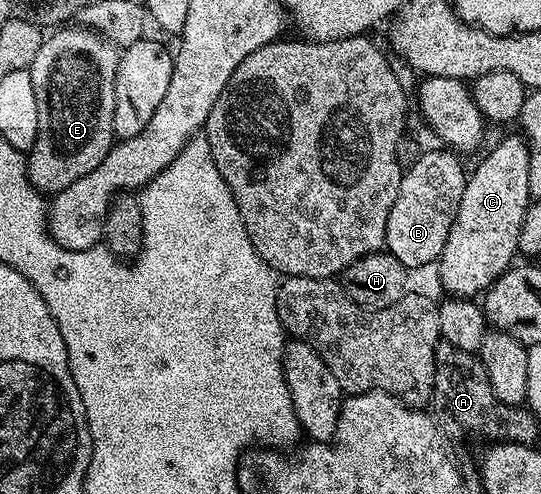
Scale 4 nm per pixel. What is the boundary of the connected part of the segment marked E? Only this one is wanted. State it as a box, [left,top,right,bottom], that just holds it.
[26,26,120,194]

